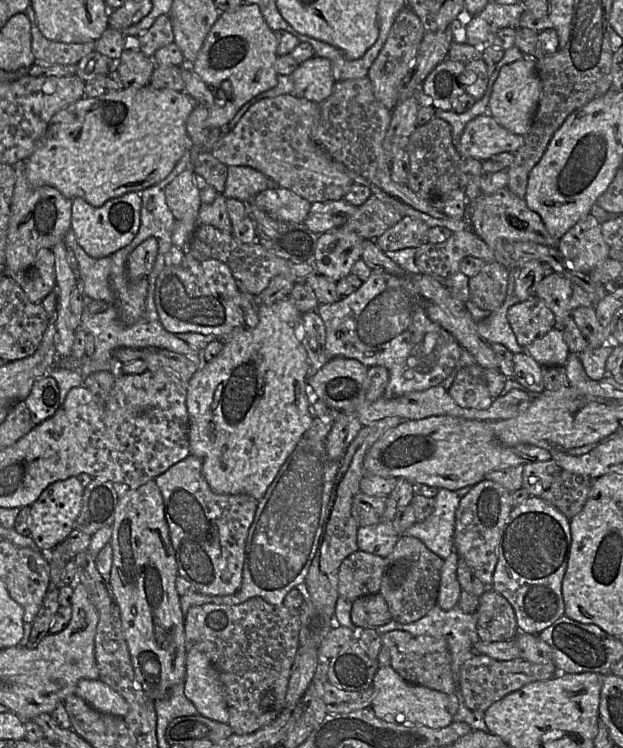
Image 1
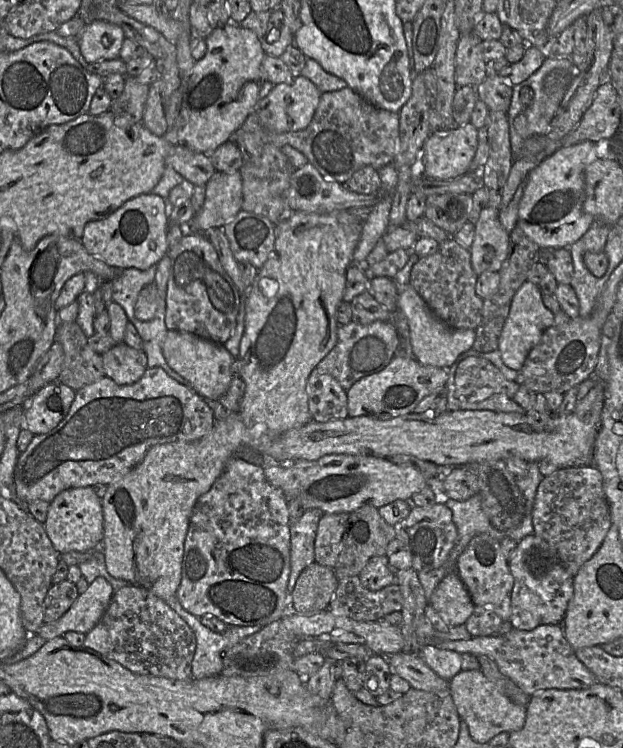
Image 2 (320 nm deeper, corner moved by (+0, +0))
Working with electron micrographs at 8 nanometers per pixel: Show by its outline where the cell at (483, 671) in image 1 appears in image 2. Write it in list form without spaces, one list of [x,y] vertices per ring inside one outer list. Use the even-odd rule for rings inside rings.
[[[399,652],[386,657],[391,675],[405,679],[411,688],[429,692],[449,692],[449,681],[431,670],[419,655]]]

